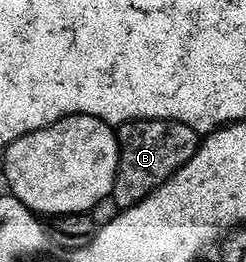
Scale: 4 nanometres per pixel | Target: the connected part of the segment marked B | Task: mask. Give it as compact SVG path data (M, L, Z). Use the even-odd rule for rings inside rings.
M134 119L117 131L119 164L113 192L120 208L136 207L159 187L164 187L190 159L199 152L200 132L172 119Z

